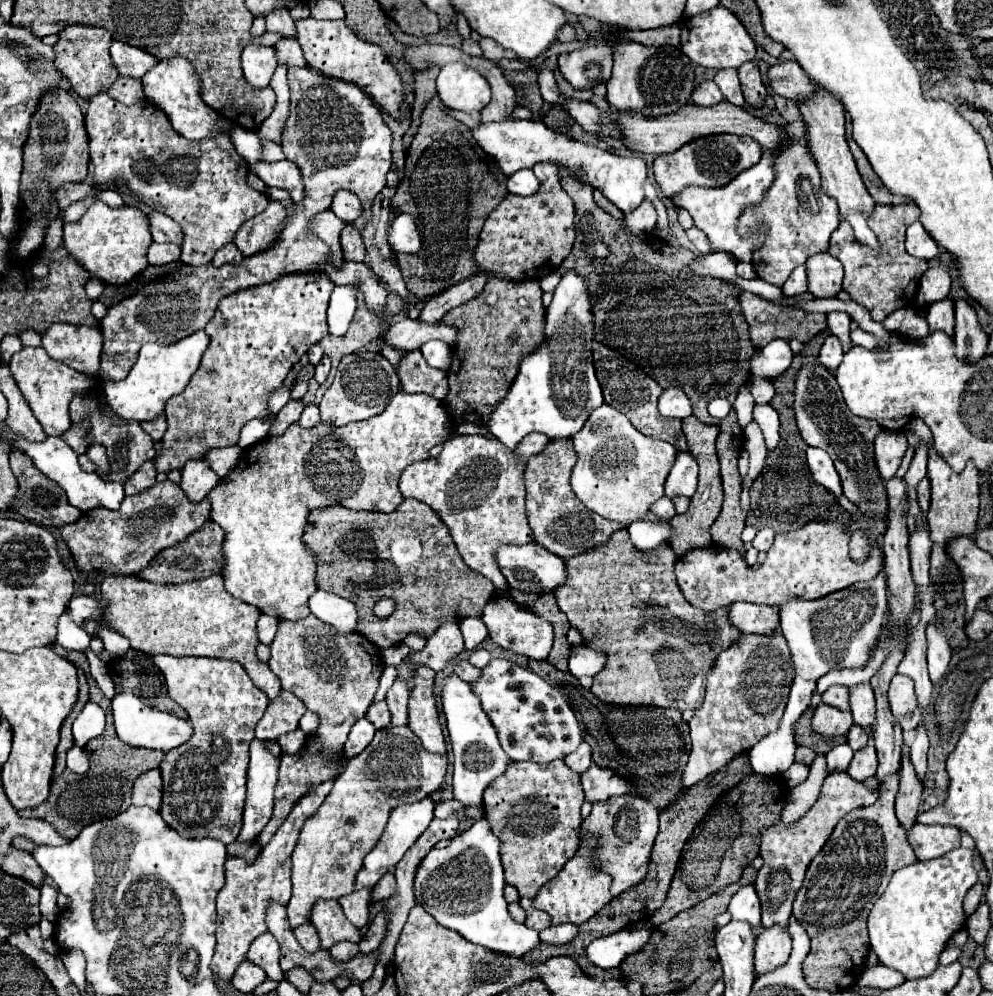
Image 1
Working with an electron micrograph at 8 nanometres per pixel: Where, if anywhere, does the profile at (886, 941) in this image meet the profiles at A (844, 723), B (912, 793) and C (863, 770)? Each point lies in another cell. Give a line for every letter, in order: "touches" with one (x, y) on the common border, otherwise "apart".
A: apart
B: apart
C: apart

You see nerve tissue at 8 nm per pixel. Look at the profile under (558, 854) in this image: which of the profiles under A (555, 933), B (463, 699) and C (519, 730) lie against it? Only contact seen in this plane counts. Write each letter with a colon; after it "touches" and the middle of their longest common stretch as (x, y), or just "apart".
A: apart
B: touches (491, 782)
C: touches (537, 761)

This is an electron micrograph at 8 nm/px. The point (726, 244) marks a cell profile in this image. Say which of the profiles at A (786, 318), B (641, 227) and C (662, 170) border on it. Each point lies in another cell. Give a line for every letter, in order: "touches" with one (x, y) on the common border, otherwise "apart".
A: apart
B: apart
C: touches (717, 186)

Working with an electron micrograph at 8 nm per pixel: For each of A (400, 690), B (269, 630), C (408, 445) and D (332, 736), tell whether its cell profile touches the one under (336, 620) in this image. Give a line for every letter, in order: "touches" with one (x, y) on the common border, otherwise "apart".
A: apart
B: apart
C: touches (308, 601)
D: touches (331, 625)

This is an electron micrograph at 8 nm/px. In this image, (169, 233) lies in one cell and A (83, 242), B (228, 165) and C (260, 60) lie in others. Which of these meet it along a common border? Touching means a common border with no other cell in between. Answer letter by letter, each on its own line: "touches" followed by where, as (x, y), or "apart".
A: touches (149, 229)
B: touches (173, 221)
C: apart

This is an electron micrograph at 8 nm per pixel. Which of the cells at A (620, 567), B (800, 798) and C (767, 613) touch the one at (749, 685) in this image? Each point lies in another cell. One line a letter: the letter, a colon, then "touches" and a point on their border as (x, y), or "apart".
A: touches (711, 667)
B: apart
C: touches (760, 632)

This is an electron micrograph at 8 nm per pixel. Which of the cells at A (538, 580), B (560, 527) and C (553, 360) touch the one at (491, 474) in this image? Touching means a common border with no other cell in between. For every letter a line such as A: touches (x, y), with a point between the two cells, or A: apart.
A: touches (496, 561)
B: touches (525, 490)
C: touches (521, 438)

